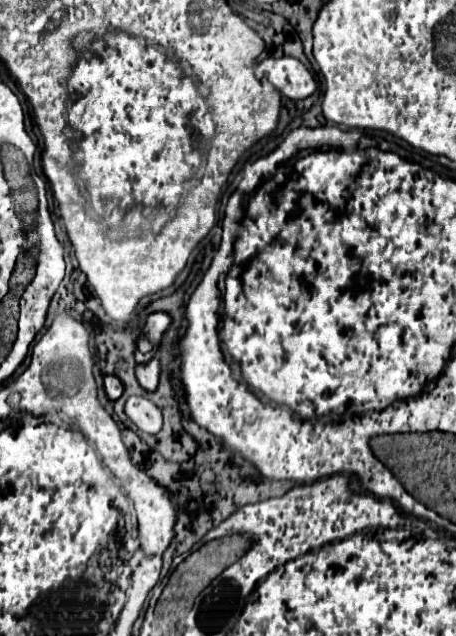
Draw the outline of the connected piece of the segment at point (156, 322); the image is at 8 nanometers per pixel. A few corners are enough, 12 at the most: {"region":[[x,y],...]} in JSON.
{"region":[[151,313],[143,337],[159,347],[171,315]]}

